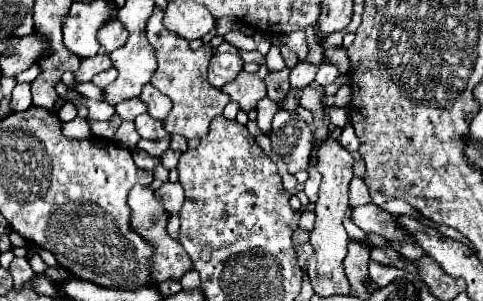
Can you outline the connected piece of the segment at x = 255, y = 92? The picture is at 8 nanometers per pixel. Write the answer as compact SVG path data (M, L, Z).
M239 72L239 76L225 84L221 88L225 94L229 94L229 98L233 102L237 102L241 106L241 110L249 112L255 108L255 104L267 94L265 92L265 82L257 76L257 74L249 74L249 72Z

